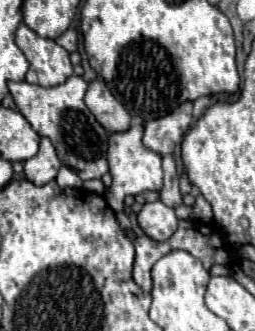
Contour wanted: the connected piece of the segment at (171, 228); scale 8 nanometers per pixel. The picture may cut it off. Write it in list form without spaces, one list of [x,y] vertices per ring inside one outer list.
[[[161,200],[149,202],[143,206],[143,210],[137,216],[141,230],[157,240],[165,240],[169,238],[175,230],[177,230],[177,216],[175,216],[175,208],[165,206]]]

